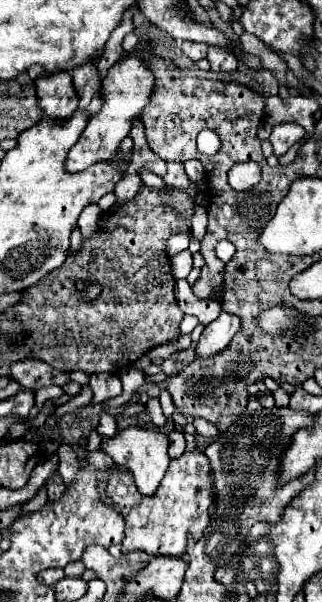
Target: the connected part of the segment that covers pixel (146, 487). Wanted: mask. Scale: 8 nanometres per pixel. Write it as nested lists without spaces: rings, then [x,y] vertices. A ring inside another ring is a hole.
[[[127,427],[123,431],[117,431],[115,437],[103,437],[101,439],[101,449],[111,455],[111,459],[121,465],[127,467],[133,477],[135,477],[135,485],[143,495],[153,495],[169,467],[169,455],[167,455],[167,447],[169,447],[169,439],[163,431],[157,429],[145,429],[145,427]]]

